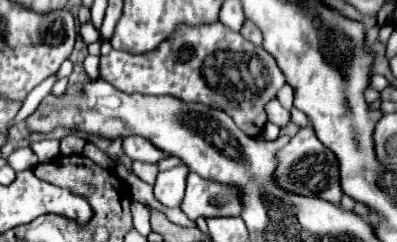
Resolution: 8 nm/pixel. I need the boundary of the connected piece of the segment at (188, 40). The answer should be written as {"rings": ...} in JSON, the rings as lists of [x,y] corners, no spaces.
{"rings":[[[220,21],[212,25],[176,27],[172,37],[150,53],[132,55],[112,49],[110,55],[100,57],[98,71],[102,79],[126,93],[176,95],[184,101],[204,101],[218,107],[228,113],[248,137],[262,133],[266,125],[264,105],[274,99],[276,91],[286,83],[270,53],[252,45],[240,33],[230,31]]]}

